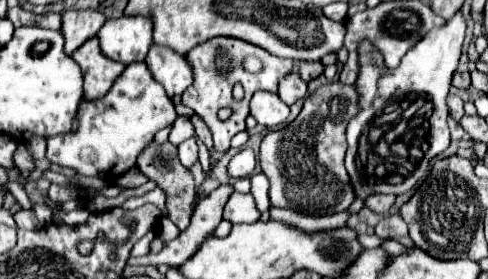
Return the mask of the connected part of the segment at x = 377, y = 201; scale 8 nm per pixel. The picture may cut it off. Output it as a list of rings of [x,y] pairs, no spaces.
[[[372,194],[372,196],[366,198],[366,206],[368,206],[372,212],[384,216],[384,214],[390,212],[394,200],[396,200],[396,196],[392,196],[392,194]]]

